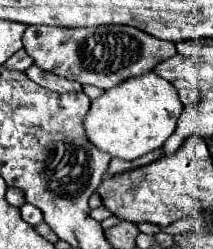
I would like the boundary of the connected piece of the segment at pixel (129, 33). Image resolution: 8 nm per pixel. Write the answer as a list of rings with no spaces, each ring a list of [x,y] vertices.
[[[28,26],[24,36],[24,50],[34,58],[34,64],[46,72],[54,72],[66,80],[98,86],[102,90],[114,88],[120,82],[150,72],[156,64],[176,54],[174,42],[158,40],[132,26],[96,26],[96,28],[50,28]]]

